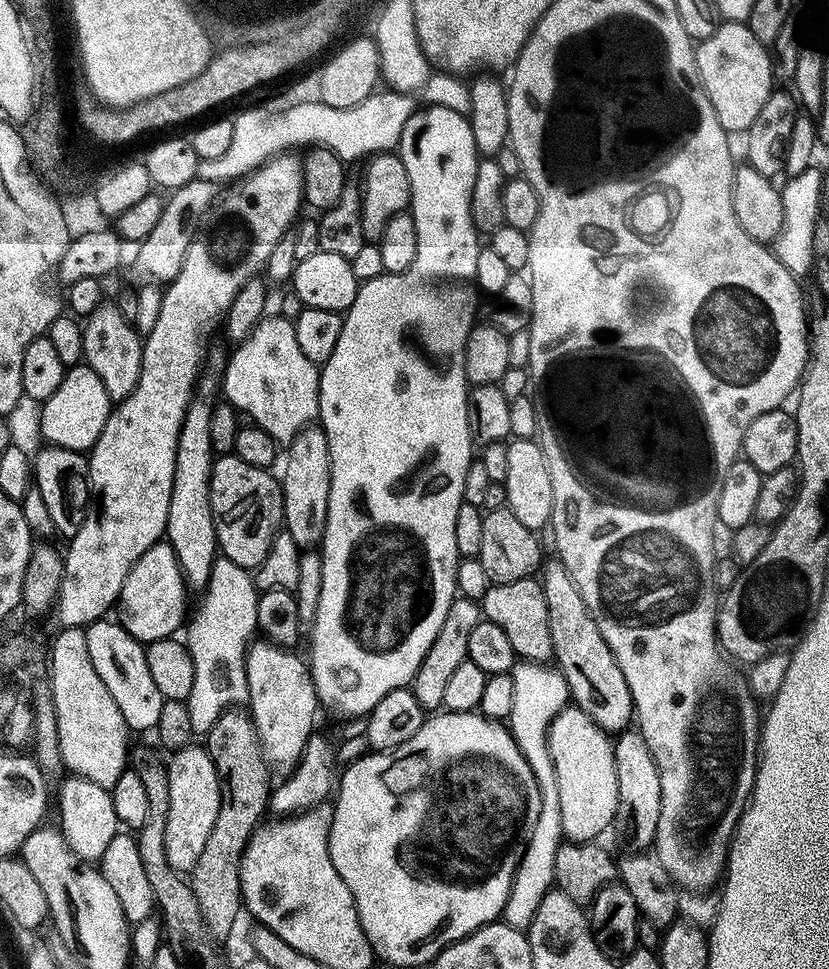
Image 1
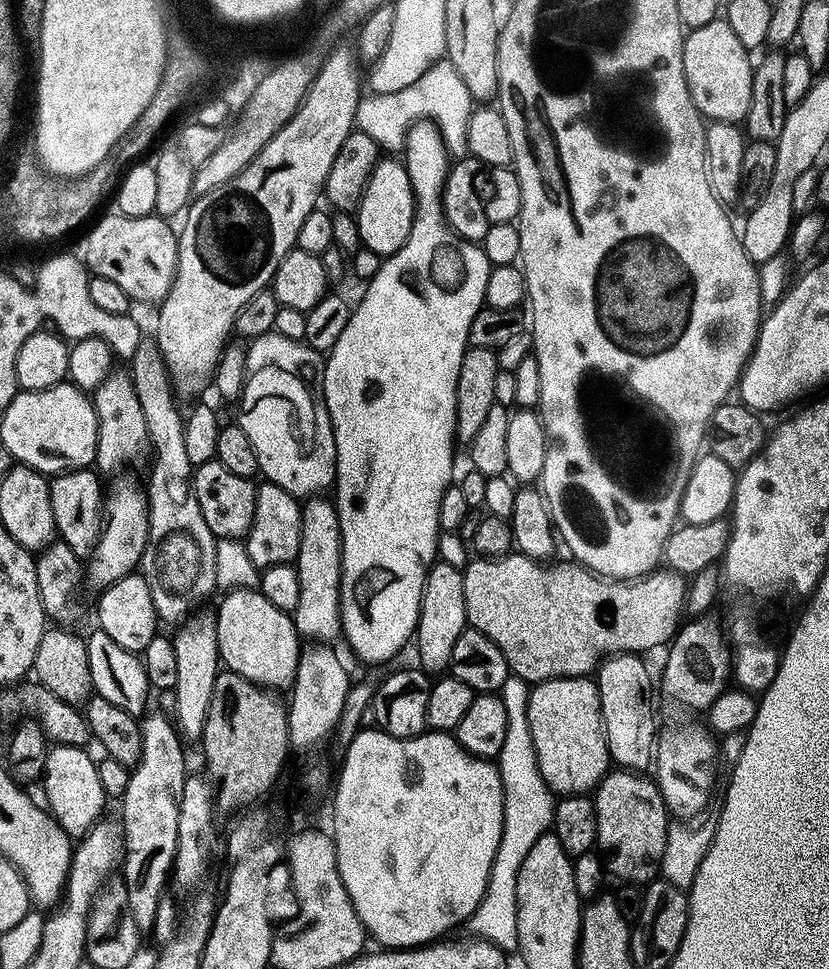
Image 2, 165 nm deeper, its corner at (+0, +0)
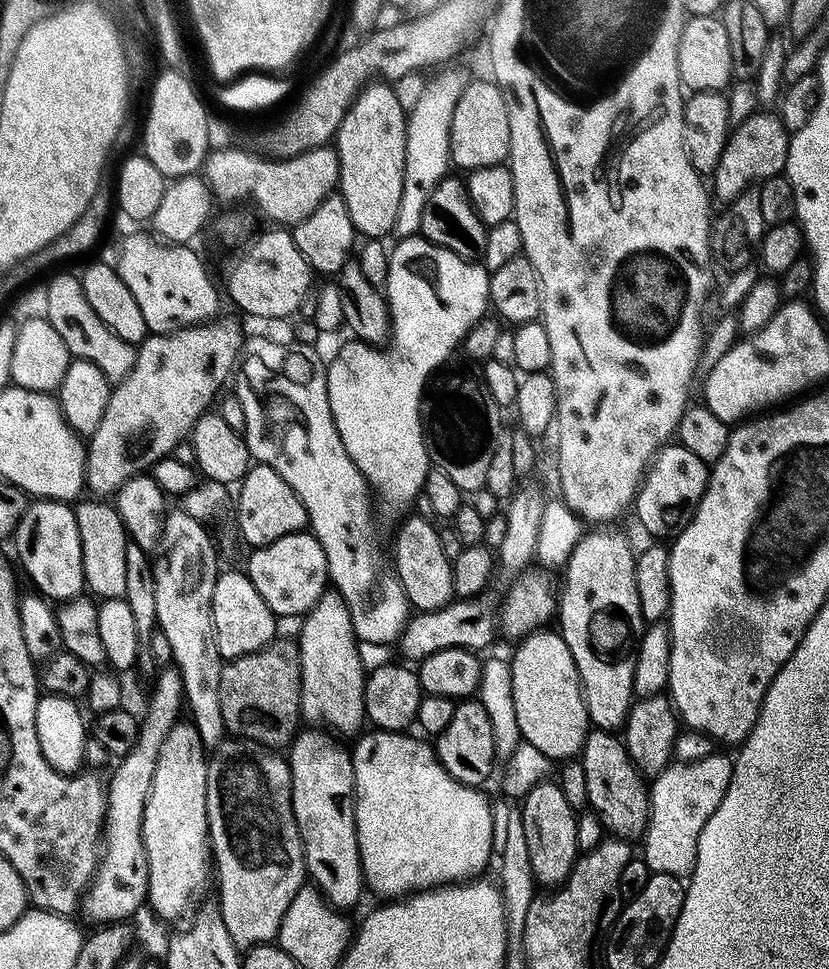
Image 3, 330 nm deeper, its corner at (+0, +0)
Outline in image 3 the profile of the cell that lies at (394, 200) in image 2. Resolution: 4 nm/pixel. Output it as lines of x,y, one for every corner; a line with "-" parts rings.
376,80
366,84
356,96
335,134
334,147
339,154
338,190
361,237
381,239
395,229
402,200
407,117
393,87

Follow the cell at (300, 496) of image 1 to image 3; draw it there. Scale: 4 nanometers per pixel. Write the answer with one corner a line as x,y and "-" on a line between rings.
326,590
320,595
320,600
303,617
304,625
300,628
298,643
300,645
300,715
309,725
323,726
341,737
348,736
351,732
361,731
360,723
365,723
364,715
364,682
366,667
360,661
360,652
356,631
350,618
350,610
346,602
335,590

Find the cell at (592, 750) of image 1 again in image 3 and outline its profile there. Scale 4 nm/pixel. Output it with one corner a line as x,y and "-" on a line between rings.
548,631
525,636
515,645
516,653
510,656
514,714
518,714
518,730
524,742
540,750
550,761
567,762
584,751
590,721
570,646
566,646
559,631

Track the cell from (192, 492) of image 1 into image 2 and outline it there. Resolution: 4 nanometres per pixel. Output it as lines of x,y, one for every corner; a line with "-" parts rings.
209,610
197,611
188,617
175,629
176,636
171,637
174,646
174,654
178,657
178,682
175,686
176,706
174,709
174,724
179,734
185,741
199,741
204,734
204,723
206,714
210,710
210,694
214,694
214,682
222,671
222,661
218,650
218,634
216,633
216,614

